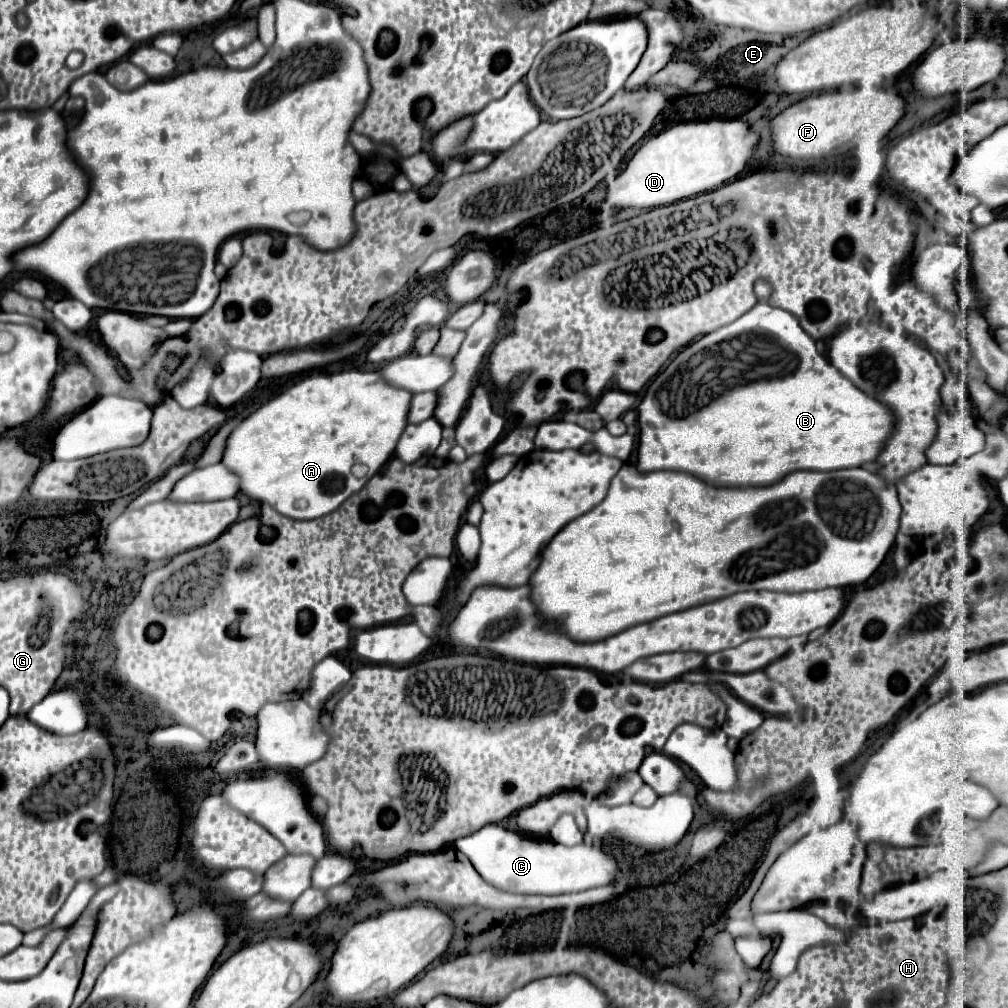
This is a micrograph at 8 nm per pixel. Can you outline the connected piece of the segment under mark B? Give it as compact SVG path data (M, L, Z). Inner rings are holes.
M756 282L754 286L756 294L758 294L758 304L748 310L744 316L740 316L736 322L728 324L728 326L722 326L718 328L716 332L710 332L706 336L702 336L700 340L696 340L694 344L690 344L686 350L682 350L656 378L654 382L646 388L646 396L642 400L642 404L638 406L638 412L640 412L640 454L638 454L638 464L640 464L640 470L642 472L654 472L654 470L678 470L678 472L688 472L688 474L694 474L696 478L712 484L712 486L770 486L778 480L782 480L786 474L790 472L796 472L796 470L822 470L822 472L830 472L830 470L842 470L842 468L856 468L856 466L862 466L866 462L874 462L878 458L878 454L882 452L884 444L888 442L888 438L892 436L894 432L894 414L890 412L888 406L880 404L878 400L866 396L860 388L854 388L854 384L850 384L850 380L846 380L846 376L842 376L832 364L826 362L824 356L818 354L816 350L816 344L810 336L806 336L806 332L802 332L798 320L786 312L786 310L778 310L778 308L772 308L766 300L768 300L768 294L770 294L770 286L766 282ZM734 342L738 346L738 342L742 344L742 348L736 348L736 352L748 352L748 354L784 354L778 362L772 362L772 364L766 364L772 366L772 376L770 378L756 378L756 380L750 380L746 384L738 384L738 386L732 386L732 388L726 388L720 396L716 396L714 400L708 400L708 388L706 388L706 382L702 382L704 374L710 372L710 370L716 370L716 366L720 368L720 364L714 364L714 360L718 358L716 354L720 354L718 350L734 350Z

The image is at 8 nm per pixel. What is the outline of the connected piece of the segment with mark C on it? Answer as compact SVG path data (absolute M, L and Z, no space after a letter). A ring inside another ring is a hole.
M496 824L484 826L482 830L468 834L456 842L456 848L468 856L476 872L492 886L508 892L518 894L570 894L570 892L584 892L598 886L608 886L618 878L618 860L612 852L604 852L598 846L578 844L578 846L564 846L552 840L538 840L538 838L526 838L524 834L504 830Z

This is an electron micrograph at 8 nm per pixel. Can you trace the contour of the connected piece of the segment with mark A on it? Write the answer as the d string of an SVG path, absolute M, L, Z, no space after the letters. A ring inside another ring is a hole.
M344 370L344 372L338 372L338 374L312 374L312 376L306 376L304 380L300 380L298 384L294 384L292 388L288 388L284 394L276 396L274 400L270 400L268 404L260 406L254 414L250 414L228 438L228 444L226 444L226 452L224 452L224 458L222 458L222 464L226 464L236 476L240 476L240 492L260 500L260 502L268 502L274 510L278 510L280 514L284 516L290 516L290 518L296 518L296 520L314 520L314 518L320 518L320 516L326 516L330 512L334 512L346 498L350 498L352 494L356 494L376 472L380 472L386 462L392 458L394 454L394 448L396 448L396 442L400 438L400 434L404 432L406 424L408 424L408 410L410 410L410 400L412 400L412 394L406 392L406 390L400 390L400 388L394 388L390 384L386 384L384 376L378 374L376 370L374 372L364 372L364 370ZM362 466L362 478L358 476L356 468Z

